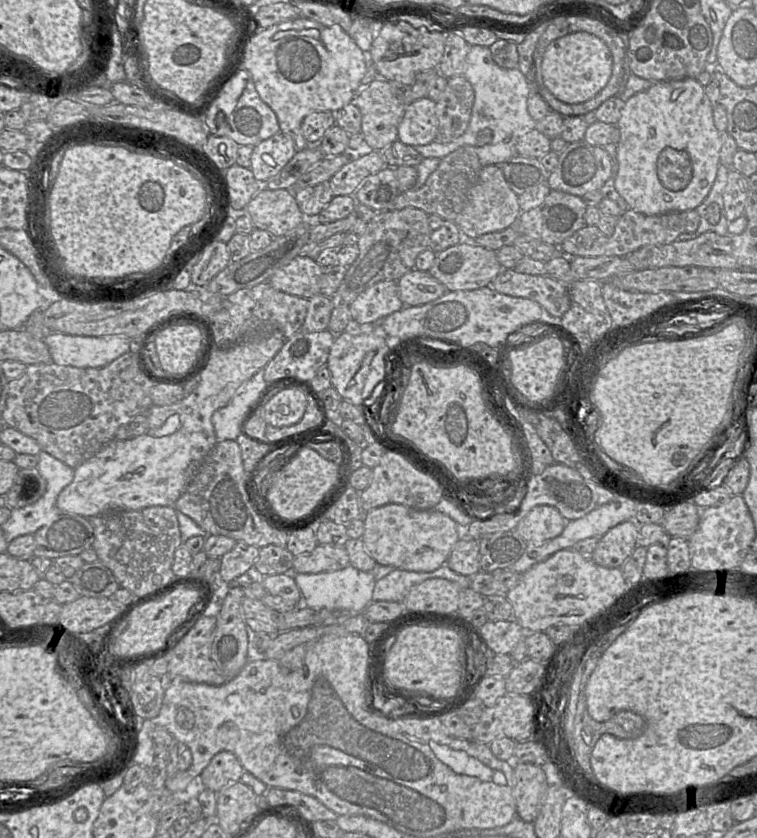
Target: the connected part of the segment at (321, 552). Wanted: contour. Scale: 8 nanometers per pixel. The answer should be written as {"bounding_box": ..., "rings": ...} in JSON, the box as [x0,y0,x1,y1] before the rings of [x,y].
{"bounding_box":[290,544,349,573],"rings":[[[318,544],[312,551],[294,557],[290,573],[331,572],[344,569],[348,565],[349,556],[344,546]]]}

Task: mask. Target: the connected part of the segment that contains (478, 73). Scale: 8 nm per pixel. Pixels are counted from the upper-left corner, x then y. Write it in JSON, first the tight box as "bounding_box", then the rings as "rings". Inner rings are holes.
{"bounding_box":[413,46,537,167],"rings":[[[471,46],[465,60],[463,76],[473,87],[475,99],[468,128],[459,138],[451,143],[440,143],[436,140],[426,145],[413,146],[424,158],[442,159],[464,145],[473,146],[482,167],[501,165],[514,155],[518,140],[536,127],[537,122],[527,110],[527,100],[530,96],[530,85],[518,68],[504,69],[492,59],[489,47]],[[489,128],[492,131],[491,143],[479,146],[477,134],[480,130]]]}

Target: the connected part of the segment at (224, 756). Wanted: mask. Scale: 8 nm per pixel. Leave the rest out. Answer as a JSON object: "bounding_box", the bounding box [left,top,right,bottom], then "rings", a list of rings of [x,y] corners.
{"bounding_box":[200,751,243,792],"rings":[[[221,751],[200,774],[201,784],[209,790],[219,792],[231,783],[240,781],[243,772],[241,762],[233,753]]]}

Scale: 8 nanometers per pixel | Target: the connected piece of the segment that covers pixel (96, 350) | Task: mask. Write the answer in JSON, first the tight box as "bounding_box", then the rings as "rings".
{"bounding_box":[43,332,131,368],"rings":[[[48,332],[43,339],[47,344],[52,362],[77,368],[101,368],[109,365],[121,355],[130,351],[131,338],[126,335],[86,336],[61,332]]]}

